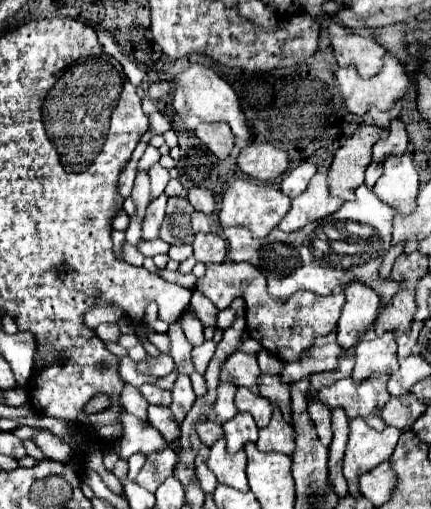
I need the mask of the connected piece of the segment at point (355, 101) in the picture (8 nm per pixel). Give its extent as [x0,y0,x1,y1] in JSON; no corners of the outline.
[335,55,409,115]

